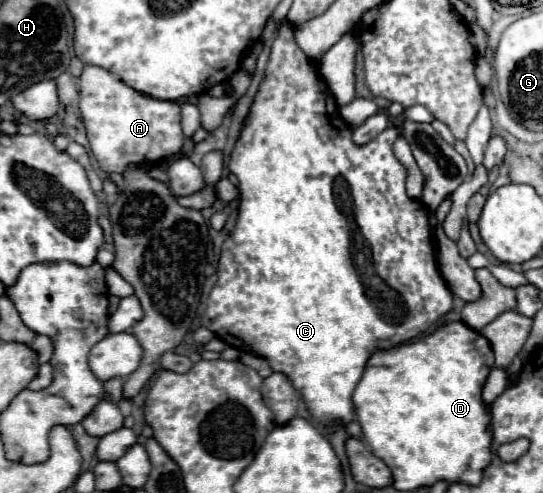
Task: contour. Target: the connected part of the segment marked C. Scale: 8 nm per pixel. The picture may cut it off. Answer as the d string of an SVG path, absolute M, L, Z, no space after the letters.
M288 21L280 25L280 35L272 45L270 61L266 67L266 79L262 81L258 95L254 99L250 117L246 119L246 125L240 133L240 139L230 155L228 169L238 177L240 187L240 215L236 221L234 231L222 245L222 257L218 265L218 281L208 297L208 307L202 315L202 325L210 329L216 337L220 337L226 345L236 347L244 353L254 353L258 357L264 357L272 371L282 371L294 381L294 389L302 393L302 399L318 423L350 423L354 419L354 403L352 393L366 369L368 359L378 349L392 349L402 345L404 341L410 341L424 333L432 323L436 323L442 315L446 315L452 309L452 291L448 289L446 281L440 275L436 253L434 253L434 239L432 239L432 227L430 227L430 213L426 205L418 199L410 199L406 195L404 179L406 169L404 165L394 157L392 145L398 137L398 129L394 125L386 127L374 141L368 145L354 145L350 139L350 127L344 125L344 121L338 117L338 107L334 97L328 93L316 65L302 53L302 49L294 41L294 33Z

